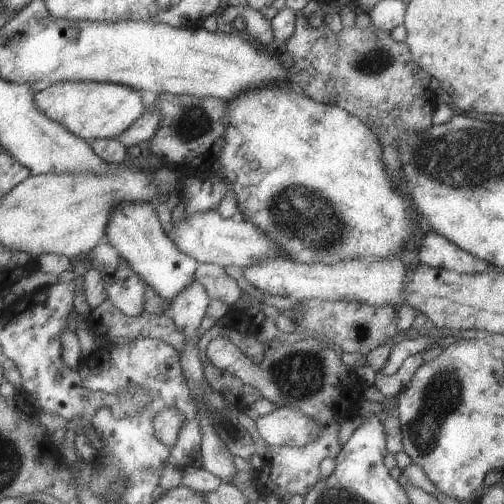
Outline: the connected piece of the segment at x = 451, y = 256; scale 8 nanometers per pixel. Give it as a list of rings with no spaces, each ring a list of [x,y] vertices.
[[[425,228],[425,230],[426,232],[423,232],[418,239],[420,264],[470,274],[482,271],[488,265],[484,259],[462,250],[430,228]]]

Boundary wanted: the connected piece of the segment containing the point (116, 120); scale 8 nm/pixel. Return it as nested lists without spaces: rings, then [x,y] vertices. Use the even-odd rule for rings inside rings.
[[[68,81],[45,86],[37,94],[38,108],[50,115],[54,120],[66,125],[74,134],[82,137],[96,139],[114,139],[124,132],[146,113],[145,104],[141,99],[142,92],[128,85],[116,83],[98,83],[88,81]]]

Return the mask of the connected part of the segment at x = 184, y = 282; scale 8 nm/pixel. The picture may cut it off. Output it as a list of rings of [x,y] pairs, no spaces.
[[[151,202],[122,203],[113,212],[107,235],[109,243],[118,248],[118,252],[144,279],[145,284],[153,286],[168,303],[194,280],[199,262],[176,248],[173,240],[164,232],[156,206]]]

